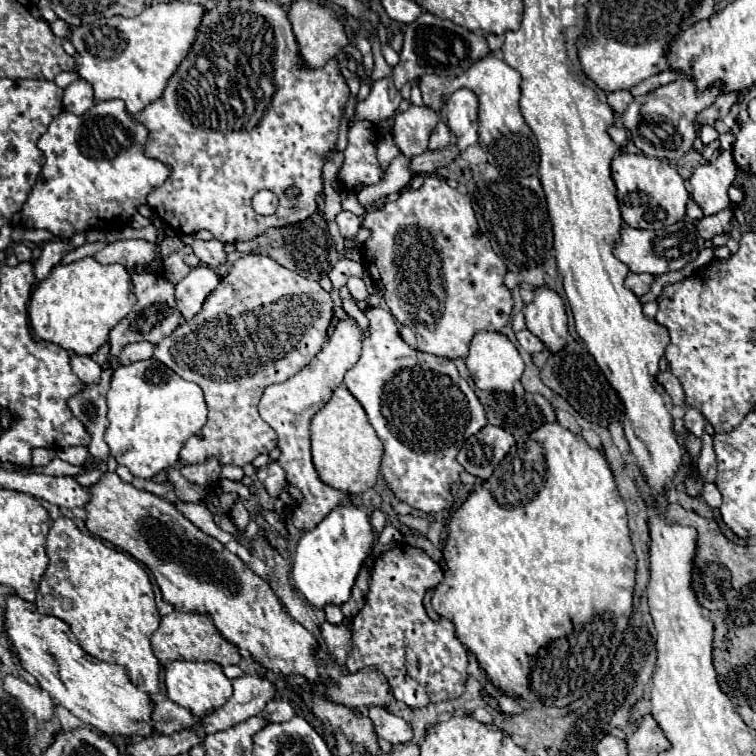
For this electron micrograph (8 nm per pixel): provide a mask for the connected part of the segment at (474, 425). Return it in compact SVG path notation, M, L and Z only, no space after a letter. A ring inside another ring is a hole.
M367 309L367 317L371 321L369 337L363 339L363 353L359 361L345 373L345 387L363 405L375 433L385 445L381 473L391 491L411 507L425 513L451 509L451 485L459 481L459 473L463 471L455 457L461 445L487 425L485 409L469 383L457 373L451 359L415 351L399 337L395 317L387 309Z

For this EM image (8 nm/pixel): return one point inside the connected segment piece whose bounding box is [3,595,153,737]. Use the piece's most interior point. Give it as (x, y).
(101, 694)

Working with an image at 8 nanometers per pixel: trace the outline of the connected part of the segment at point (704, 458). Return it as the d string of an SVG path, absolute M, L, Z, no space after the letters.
M705 423L705 431L703 431L703 451L701 451L701 457L699 457L699 473L703 477L703 481L707 483L713 483L715 481L715 475L717 475L717 459L715 459L715 453L713 453L713 427L709 423Z

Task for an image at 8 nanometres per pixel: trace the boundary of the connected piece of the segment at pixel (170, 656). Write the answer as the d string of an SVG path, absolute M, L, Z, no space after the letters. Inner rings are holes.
M173 611L167 617L163 617L159 629L151 635L151 645L159 663L163 665L167 661L187 659L187 661L215 661L225 667L225 665L237 665L241 659L239 649L215 629L211 615L195 611Z

